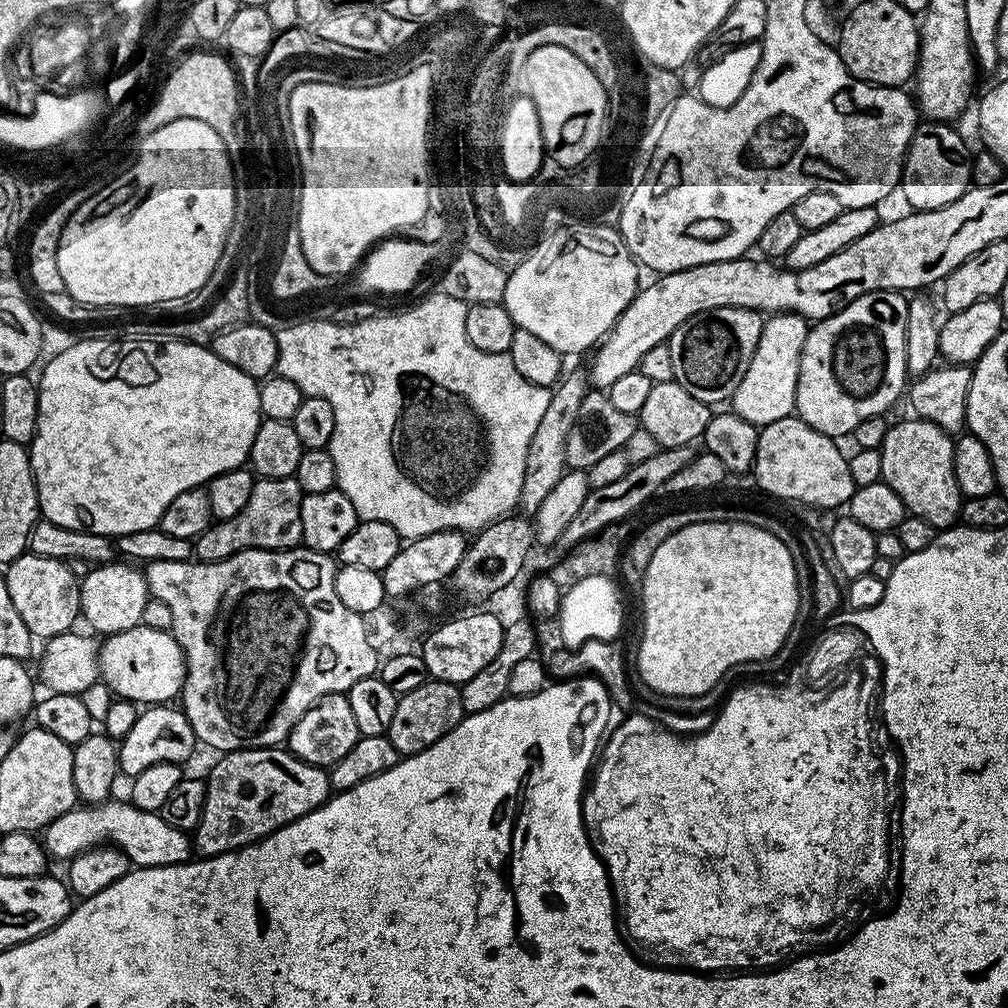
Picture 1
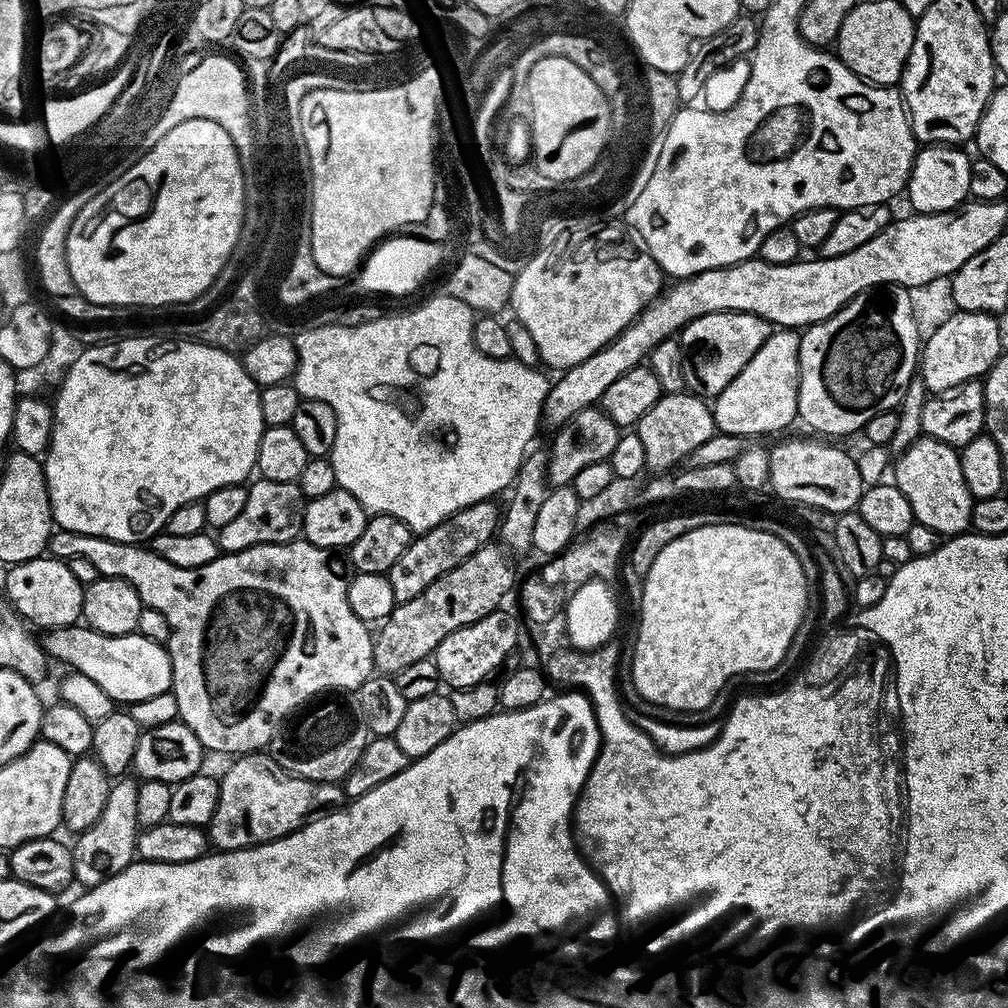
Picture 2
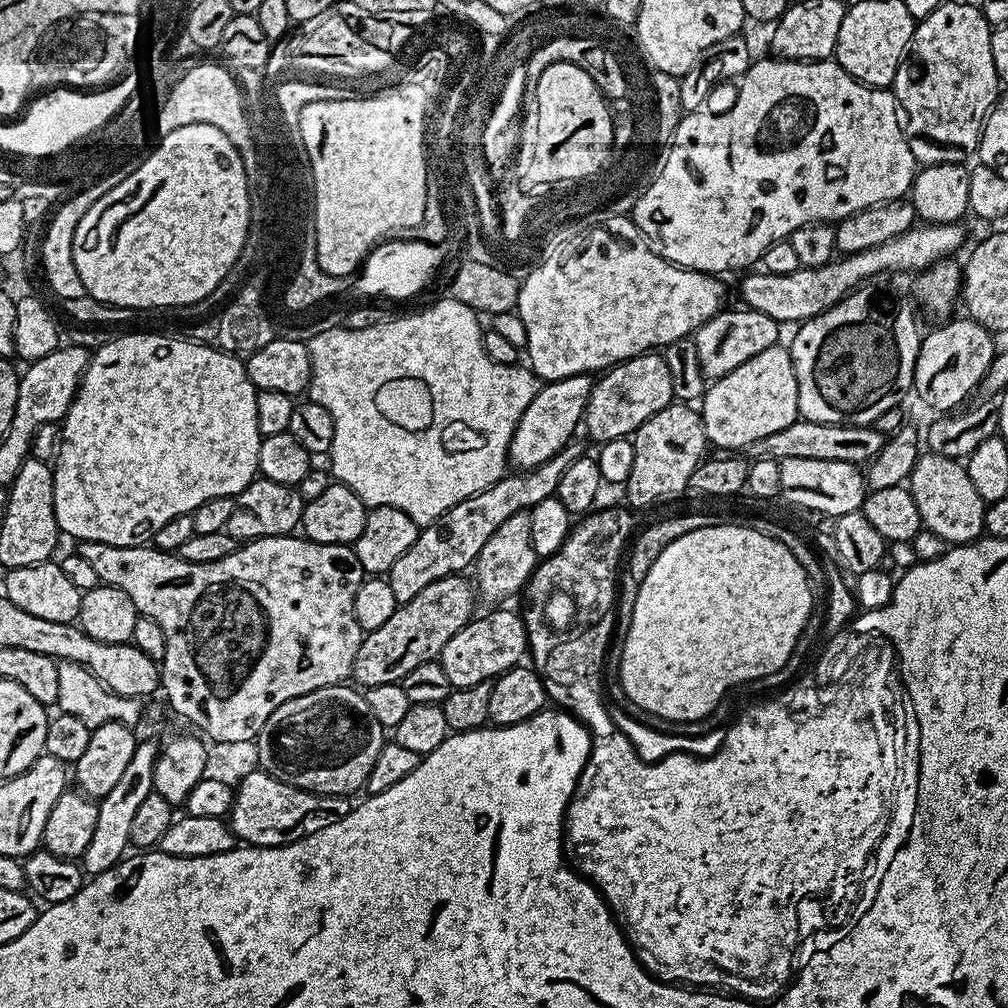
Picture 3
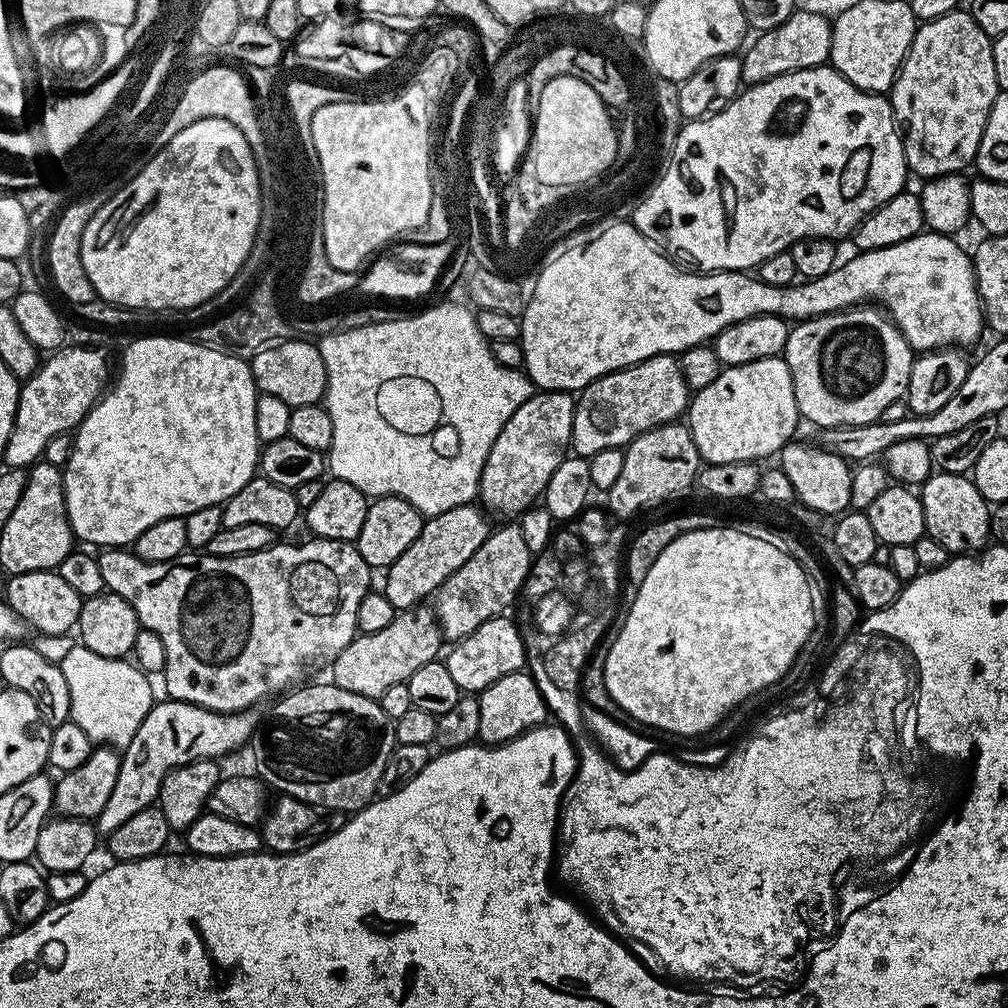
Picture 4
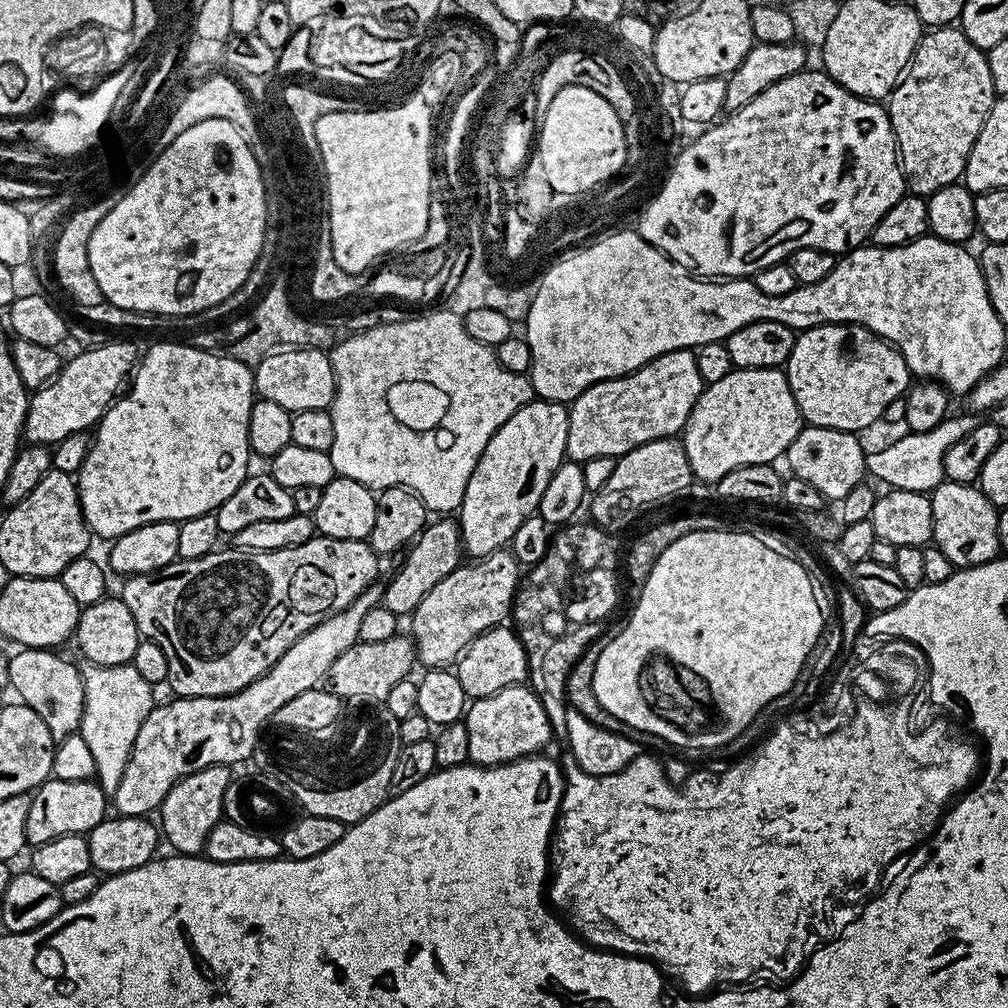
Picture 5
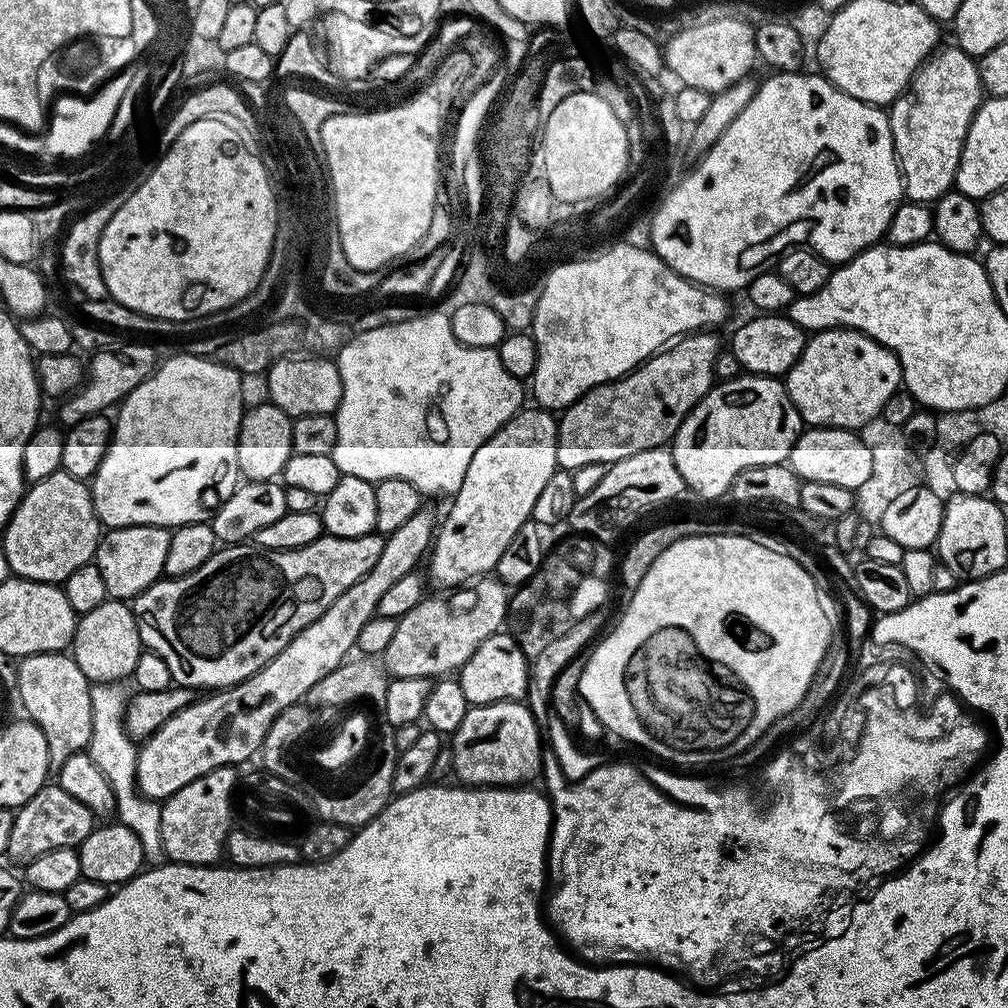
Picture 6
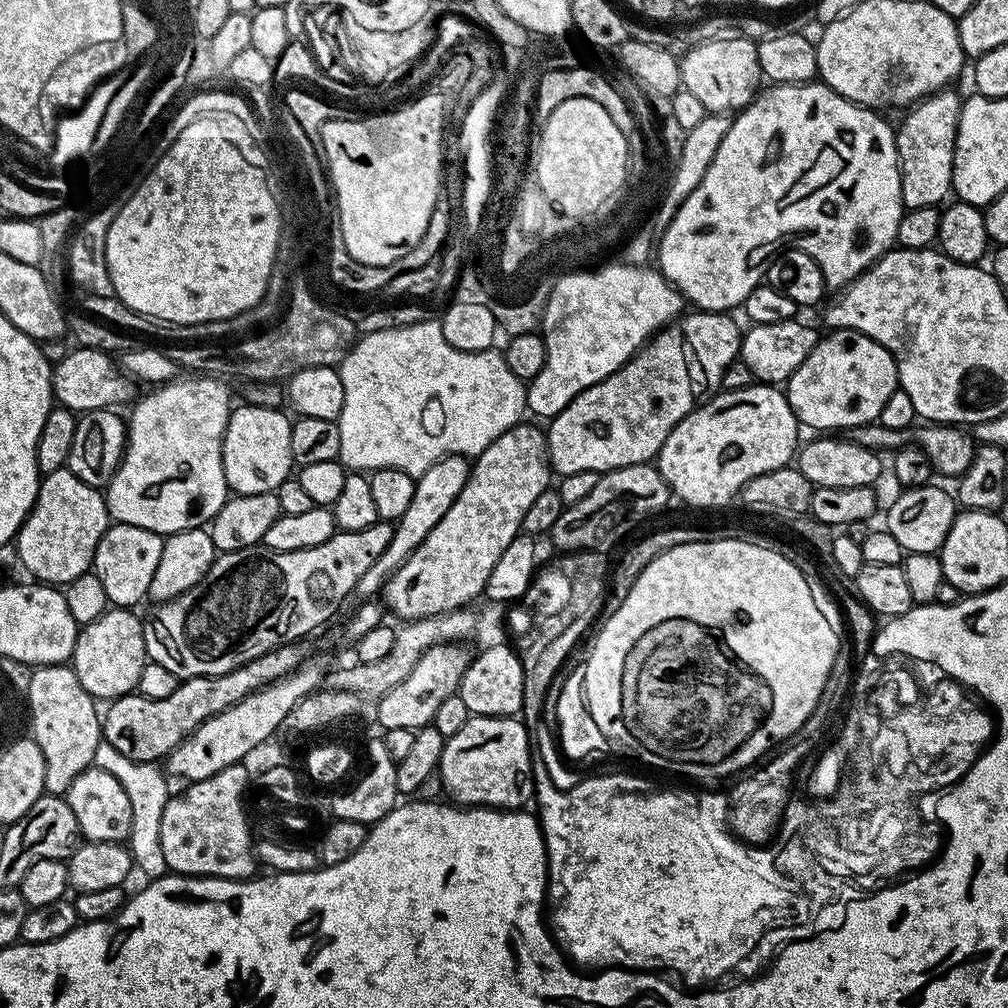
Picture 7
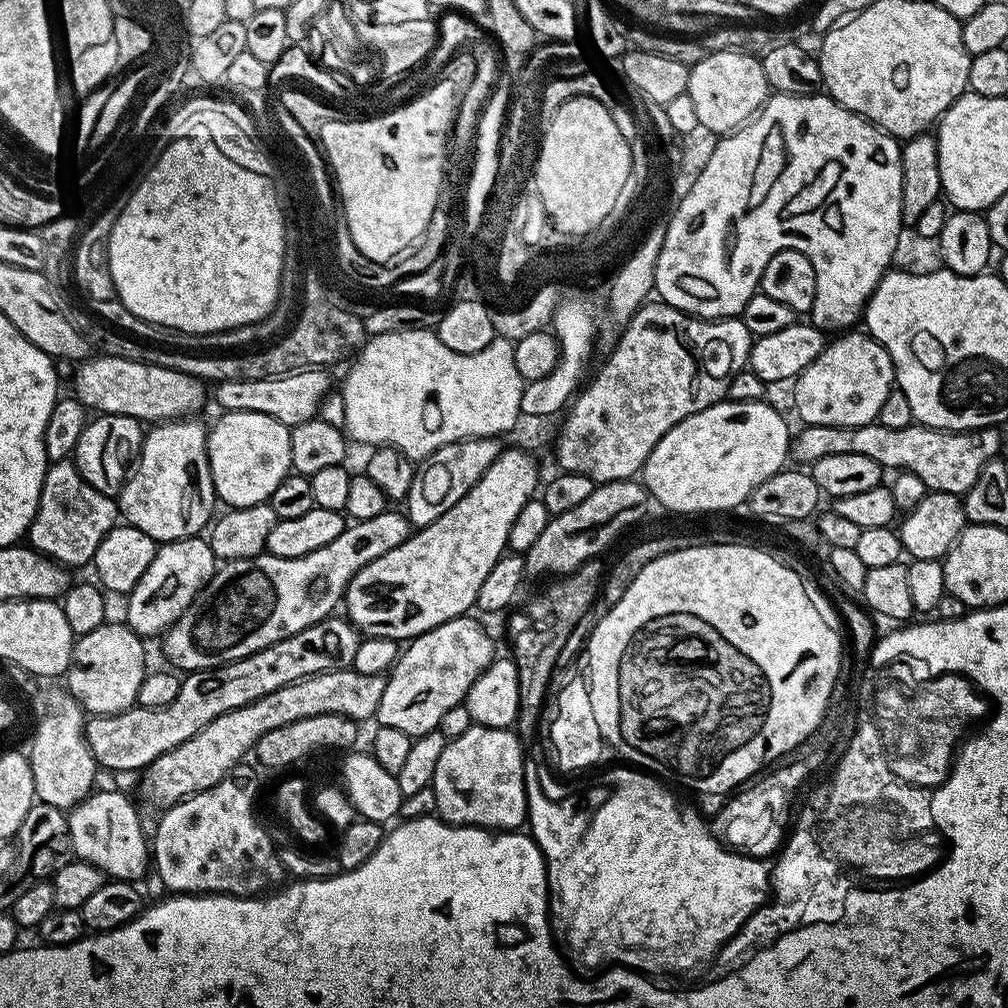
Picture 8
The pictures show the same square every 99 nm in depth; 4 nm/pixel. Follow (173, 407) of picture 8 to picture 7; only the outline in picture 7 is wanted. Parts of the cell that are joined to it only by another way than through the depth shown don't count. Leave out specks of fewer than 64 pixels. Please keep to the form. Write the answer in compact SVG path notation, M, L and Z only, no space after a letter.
M73 347L64 357L55 361L52 369L52 395L57 405L83 414L99 408L115 409L116 404L131 405L137 399L137 385L131 376L123 371L109 353L102 350Z

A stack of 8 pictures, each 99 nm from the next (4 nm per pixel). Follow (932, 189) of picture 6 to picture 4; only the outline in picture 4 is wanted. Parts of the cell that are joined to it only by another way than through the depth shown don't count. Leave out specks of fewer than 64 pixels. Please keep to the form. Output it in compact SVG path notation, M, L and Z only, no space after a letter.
M957 10L950 14L942 14L942 18L923 21L917 27L910 50L906 54L903 64L900 65L900 73L897 74L896 81L892 83L890 89L892 110L899 127L902 129L904 157L908 163L908 171L913 177L924 176L923 178L931 178L933 176L960 174L965 171L963 168L967 164L969 167L975 161L976 155L978 154L978 146L982 142L982 134L986 130L986 122L990 118L990 110L994 106L997 96L1002 91L998 78L994 74L994 50L992 49L992 42L993 37L988 36L986 30L982 30L982 26L978 26L978 22L974 22L971 11L968 10Z

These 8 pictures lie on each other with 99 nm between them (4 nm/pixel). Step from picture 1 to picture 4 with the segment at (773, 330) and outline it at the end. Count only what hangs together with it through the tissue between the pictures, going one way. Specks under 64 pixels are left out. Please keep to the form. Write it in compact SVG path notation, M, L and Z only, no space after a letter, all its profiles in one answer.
M783 355L762 358L749 364L733 364L725 367L706 390L695 393L691 397L686 423L692 431L694 446L698 446L698 454L704 464L721 464L722 462L764 462L767 456L775 457L785 444L793 439L796 432L796 399L792 375Z

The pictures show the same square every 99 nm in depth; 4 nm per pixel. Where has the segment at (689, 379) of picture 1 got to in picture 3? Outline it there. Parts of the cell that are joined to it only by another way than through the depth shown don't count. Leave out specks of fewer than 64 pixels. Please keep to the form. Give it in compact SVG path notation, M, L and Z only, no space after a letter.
M740 306L737 312L722 310L714 318L710 318L696 329L694 339L698 350L698 362L702 366L705 381L720 380L730 370L738 370L742 362L750 362L754 354L762 354L762 350L777 347L781 325L774 318L756 312L753 308Z

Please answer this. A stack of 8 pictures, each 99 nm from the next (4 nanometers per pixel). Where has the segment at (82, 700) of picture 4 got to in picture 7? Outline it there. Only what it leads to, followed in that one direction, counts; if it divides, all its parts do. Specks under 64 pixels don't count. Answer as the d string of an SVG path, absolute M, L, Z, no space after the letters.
M103 740L100 742L98 750L95 751L93 767L113 774L114 778L122 783L122 788L130 799L131 834L128 839L128 849L132 854L135 867L139 872L141 870L147 879L156 879L167 875L168 867L162 851L161 822L170 789L164 778L163 769L157 763L136 763L132 759L126 758L124 754L119 754L118 750Z

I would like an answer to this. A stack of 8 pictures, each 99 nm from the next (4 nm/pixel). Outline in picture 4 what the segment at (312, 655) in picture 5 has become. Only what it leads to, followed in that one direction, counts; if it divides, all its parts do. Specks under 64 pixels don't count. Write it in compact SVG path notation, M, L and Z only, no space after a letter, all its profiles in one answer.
M164 698L156 702L145 720L138 726L137 733L132 741L123 749L120 757L120 769L118 770L118 782L114 782L114 790L110 793L110 799L106 802L102 814L97 816L94 823L101 833L107 834L118 830L126 818L134 818L138 810L146 810L157 803L160 787L166 778L176 768L186 766L190 762L199 760L216 760L247 745L252 739L252 733L258 727L258 716L255 711L246 712L211 712L208 708L203 708L197 704L187 704L181 700Z

